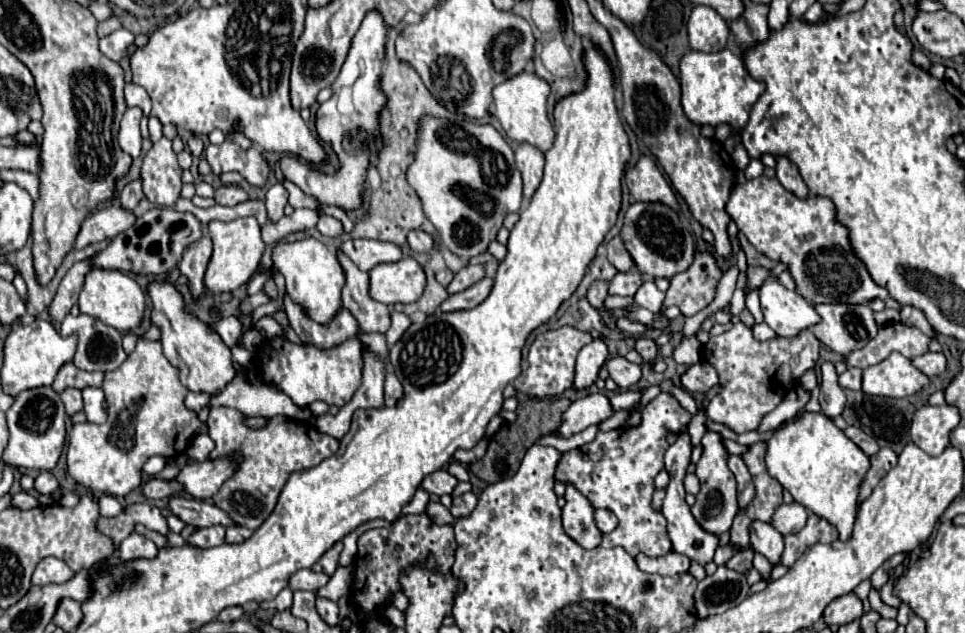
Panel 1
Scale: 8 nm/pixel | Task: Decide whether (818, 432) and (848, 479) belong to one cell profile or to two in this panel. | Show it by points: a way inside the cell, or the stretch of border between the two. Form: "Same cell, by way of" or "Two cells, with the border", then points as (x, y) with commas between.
Same cell, by way of (847, 458)

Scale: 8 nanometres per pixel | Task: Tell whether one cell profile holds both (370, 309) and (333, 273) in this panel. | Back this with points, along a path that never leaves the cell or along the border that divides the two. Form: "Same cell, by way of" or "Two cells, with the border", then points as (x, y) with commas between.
Two cells, with the border (337, 252), (339, 261), (341, 262), (341, 265), (343, 266), (346, 275), (346, 283), (343, 287), (341, 295), (341, 299), (343, 302), (342, 308)

